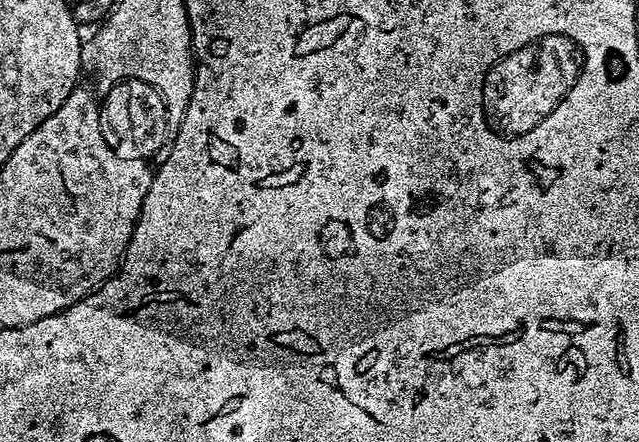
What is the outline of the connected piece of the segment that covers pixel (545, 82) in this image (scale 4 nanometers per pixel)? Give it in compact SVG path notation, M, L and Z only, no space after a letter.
M537 33L537 37L521 41L517 49L489 61L489 69L481 73L481 125L497 141L521 141L521 137L537 133L569 101L569 93L581 85L585 65L589 65L585 45L577 37L569 37L569 33Z

